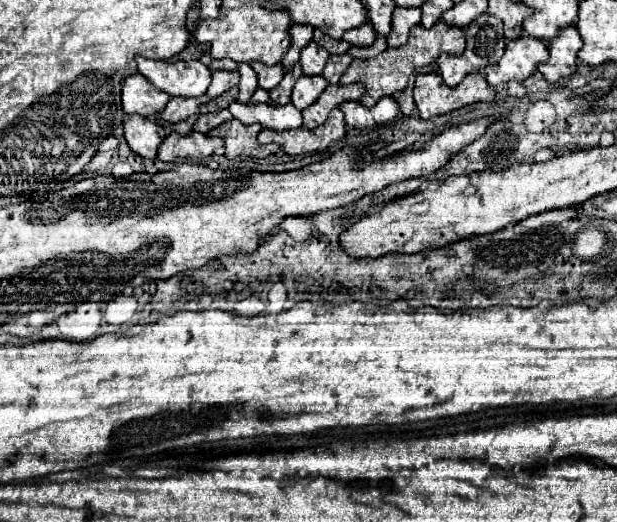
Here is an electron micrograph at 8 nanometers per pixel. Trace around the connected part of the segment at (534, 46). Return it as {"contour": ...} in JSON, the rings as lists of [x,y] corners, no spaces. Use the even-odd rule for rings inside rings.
{"contour":[[[519,37],[507,43],[503,57],[495,65],[487,65],[485,79],[489,85],[499,85],[507,81],[525,81],[533,75],[539,63],[547,61],[549,49],[543,41],[535,41],[535,37]]]}

